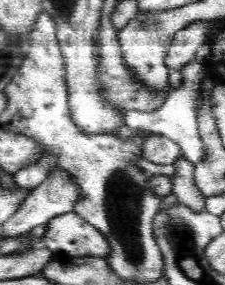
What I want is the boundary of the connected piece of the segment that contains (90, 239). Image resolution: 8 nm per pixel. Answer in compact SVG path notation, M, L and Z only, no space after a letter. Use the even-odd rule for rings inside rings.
M74 211L65 212L61 216L53 216L45 225L47 232L41 246L53 253L66 253L76 258L82 256L106 258L108 254L111 254L111 245L104 238L104 233L100 232L99 228L92 227L92 224L88 223L83 216L76 215Z

